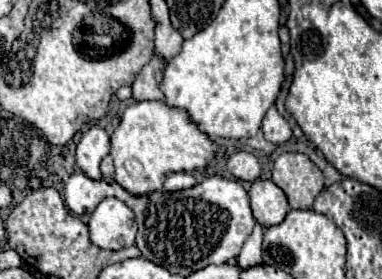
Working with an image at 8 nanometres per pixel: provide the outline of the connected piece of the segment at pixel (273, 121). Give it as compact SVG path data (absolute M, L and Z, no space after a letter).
M272 106L272 108L268 110L268 114L264 116L262 132L264 132L264 138L270 140L270 142L274 142L274 144L288 142L290 136L292 136L292 128L290 128L288 120L286 120L284 116L280 116L274 106Z

